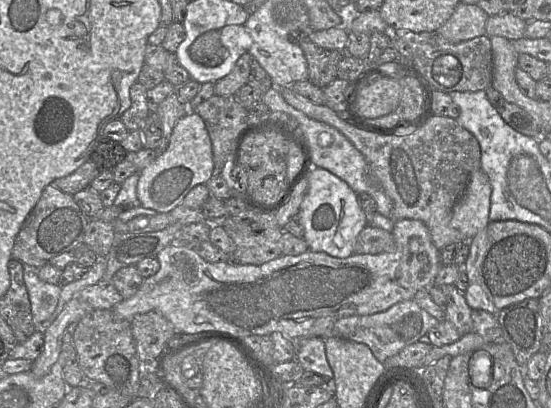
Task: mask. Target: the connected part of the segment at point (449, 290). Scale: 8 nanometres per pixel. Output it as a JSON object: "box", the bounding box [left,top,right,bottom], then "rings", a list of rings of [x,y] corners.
{"box":[438,284,473,335],"rings":[[[454,284],[438,286],[446,298],[445,320],[451,322],[461,335],[473,332],[472,309],[468,306],[464,293]]]}

